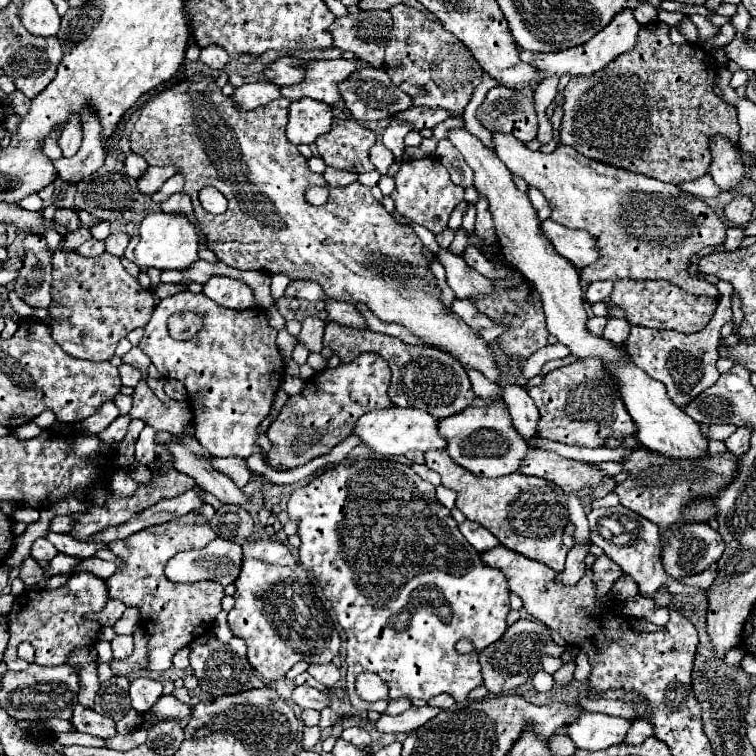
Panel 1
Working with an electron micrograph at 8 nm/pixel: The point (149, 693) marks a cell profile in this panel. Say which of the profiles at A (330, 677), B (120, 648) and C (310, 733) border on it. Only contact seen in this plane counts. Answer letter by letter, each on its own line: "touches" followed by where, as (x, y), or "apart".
A: apart
B: apart
C: apart

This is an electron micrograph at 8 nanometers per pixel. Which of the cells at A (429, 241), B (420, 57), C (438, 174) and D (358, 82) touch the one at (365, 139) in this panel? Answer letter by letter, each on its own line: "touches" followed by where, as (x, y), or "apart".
A: apart
B: apart
C: apart
D: touches (357, 119)

